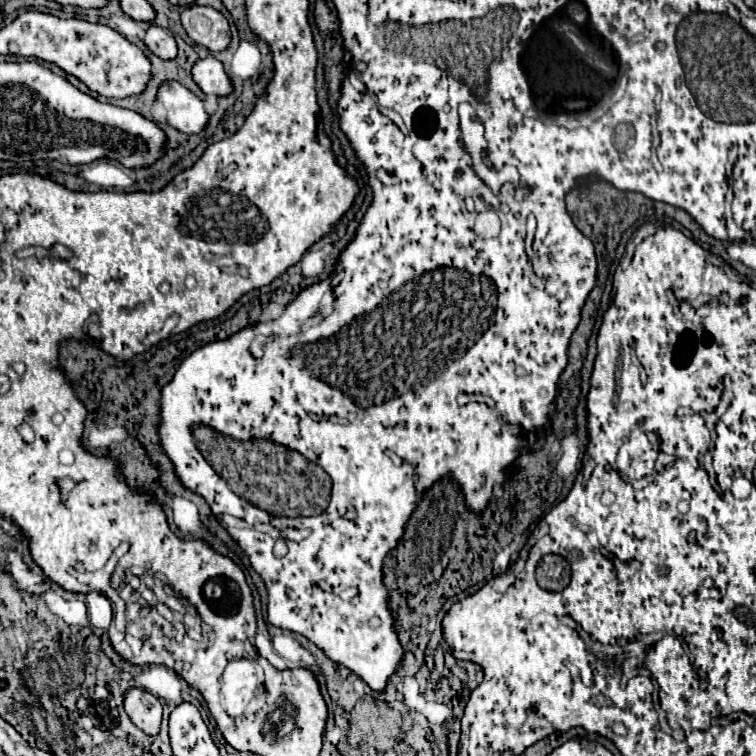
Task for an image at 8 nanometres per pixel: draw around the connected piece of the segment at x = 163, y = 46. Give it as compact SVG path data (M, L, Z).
M149 26L147 32L145 32L145 38L143 38L145 46L159 58L163 60L171 60L177 56L177 44L175 44L175 38L171 32L167 32L165 28L159 28L159 26Z

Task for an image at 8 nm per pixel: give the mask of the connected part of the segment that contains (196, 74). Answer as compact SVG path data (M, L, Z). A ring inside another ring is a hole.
M213 56L199 58L191 68L191 76L205 94L227 96L231 92L231 82L223 70L223 64Z

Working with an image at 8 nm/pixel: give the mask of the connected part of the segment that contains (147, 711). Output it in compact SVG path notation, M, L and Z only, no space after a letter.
M131 688L125 694L125 712L131 722L147 736L157 736L161 728L161 702L143 688Z

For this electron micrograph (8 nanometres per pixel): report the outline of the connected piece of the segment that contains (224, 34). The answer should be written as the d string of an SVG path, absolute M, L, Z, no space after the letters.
M197 4L187 6L181 12L181 24L193 42L209 48L211 52L225 50L229 46L229 22L215 8Z

